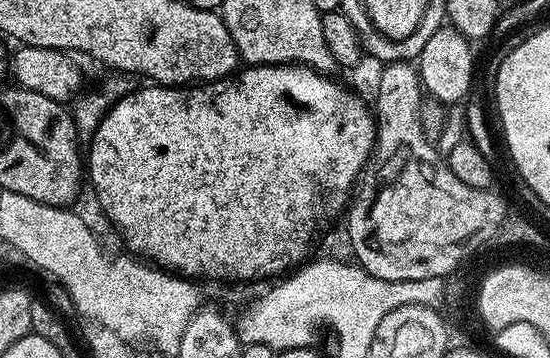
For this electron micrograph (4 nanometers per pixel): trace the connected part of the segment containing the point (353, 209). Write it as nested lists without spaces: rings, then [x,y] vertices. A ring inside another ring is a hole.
[[[392,61],[388,62],[379,77],[377,83],[377,91],[375,93],[375,103],[373,102],[373,110],[377,123],[377,137],[374,145],[374,154],[362,172],[358,183],[355,187],[352,199],[347,207],[345,219],[347,219],[347,233],[349,235],[349,243],[355,255],[354,260],[362,269],[374,275],[377,279],[386,279],[388,282],[417,282],[418,279],[429,277],[430,275],[439,275],[449,271],[461,257],[466,256],[468,251],[473,249],[475,245],[484,241],[485,237],[489,237],[493,233],[494,226],[504,221],[507,217],[504,201],[496,194],[494,190],[468,187],[467,183],[462,183],[454,174],[452,174],[448,160],[444,154],[438,152],[434,142],[426,135],[421,119],[425,92],[421,87],[421,77],[417,73],[417,68],[412,62],[408,61]]]

